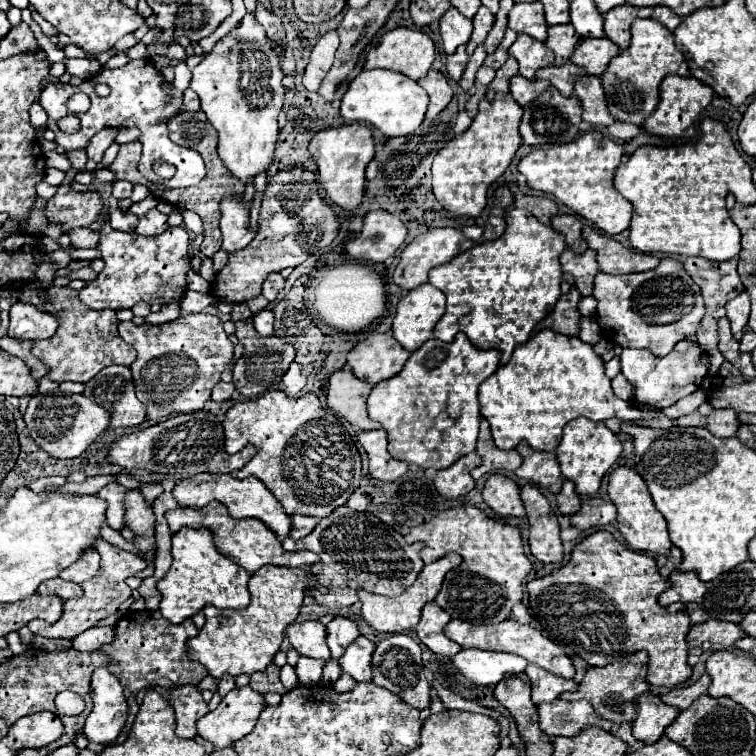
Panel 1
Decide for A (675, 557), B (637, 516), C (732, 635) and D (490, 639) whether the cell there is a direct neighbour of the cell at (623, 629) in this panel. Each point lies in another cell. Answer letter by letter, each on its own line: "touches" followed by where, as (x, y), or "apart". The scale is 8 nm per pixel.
A: touches (662, 575)
B: touches (639, 551)
C: touches (686, 637)
D: touches (554, 642)

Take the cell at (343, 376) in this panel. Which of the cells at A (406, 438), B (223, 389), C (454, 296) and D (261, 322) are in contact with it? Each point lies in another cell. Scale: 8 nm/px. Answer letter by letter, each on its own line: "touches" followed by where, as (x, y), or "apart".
A: touches (367, 412)
B: apart
C: apart
D: apart

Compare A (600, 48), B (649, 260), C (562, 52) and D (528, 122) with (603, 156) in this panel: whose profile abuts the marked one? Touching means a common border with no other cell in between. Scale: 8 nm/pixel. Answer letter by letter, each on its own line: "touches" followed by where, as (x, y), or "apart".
A: apart
B: touches (606, 234)
C: apart
D: touches (562, 143)

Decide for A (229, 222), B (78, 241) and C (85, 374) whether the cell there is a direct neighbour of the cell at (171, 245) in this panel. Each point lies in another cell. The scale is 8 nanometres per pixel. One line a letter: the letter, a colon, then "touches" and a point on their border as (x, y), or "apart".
A: apart
B: touches (98, 239)
C: touches (92, 307)

